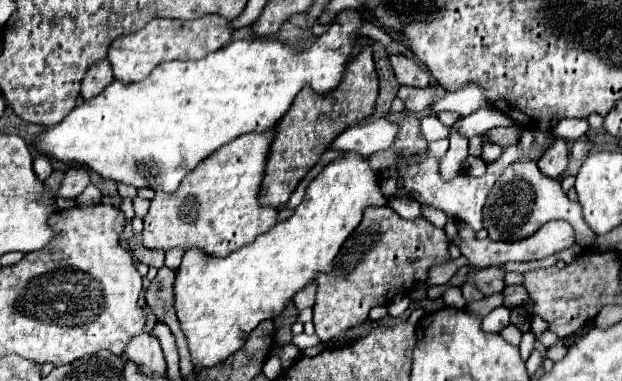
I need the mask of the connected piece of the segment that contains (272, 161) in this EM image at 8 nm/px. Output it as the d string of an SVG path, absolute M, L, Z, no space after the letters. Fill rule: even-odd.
M365 46L345 66L343 78L335 90L317 94L315 90L311 92L311 88L305 86L295 96L291 108L277 124L275 138L273 138L273 144L271 144L269 156L267 156L267 172L265 172L263 188L259 194L259 202L263 206L281 208L289 200L289 196L295 190L295 186L299 184L299 180L309 172L309 168L313 168L317 164L319 156L331 146L331 140L339 132L343 132L343 128L357 124L359 120L367 118L373 112L377 92L379 92L379 80L377 80L377 72L375 72L375 64L373 64L371 46Z

